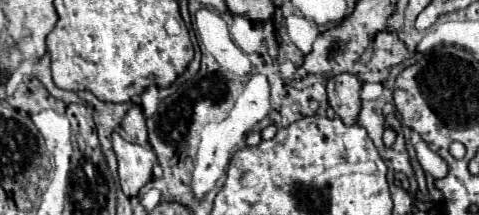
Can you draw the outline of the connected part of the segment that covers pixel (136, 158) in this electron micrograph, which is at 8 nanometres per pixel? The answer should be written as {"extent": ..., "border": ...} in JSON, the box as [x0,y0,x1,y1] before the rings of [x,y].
{"extent":[113,130,157,196],"border":[[[115,130],[113,134],[113,150],[119,162],[121,190],[127,196],[135,196],[139,188],[143,188],[151,180],[151,170],[153,164],[157,162],[157,156],[149,144],[139,146],[139,144],[125,142],[119,130]]]}

